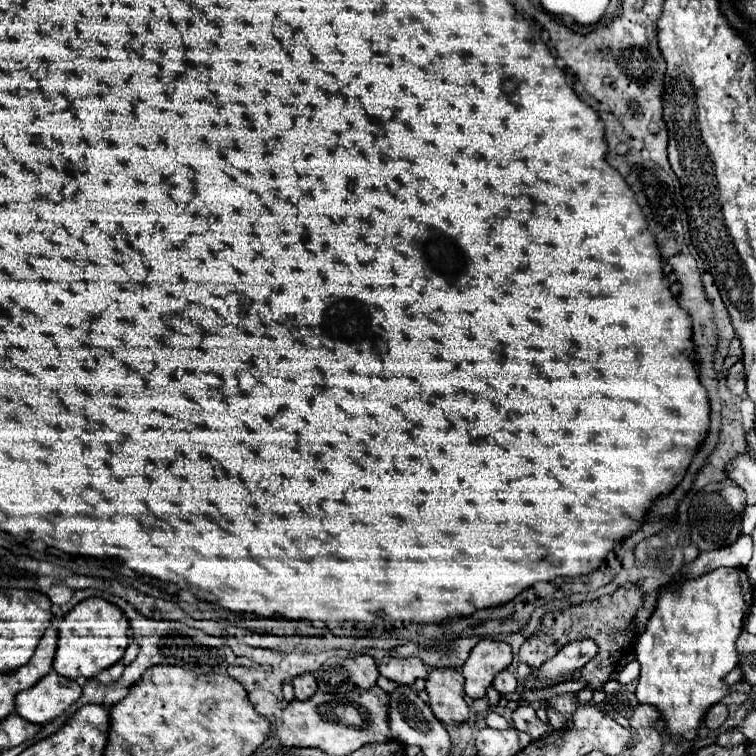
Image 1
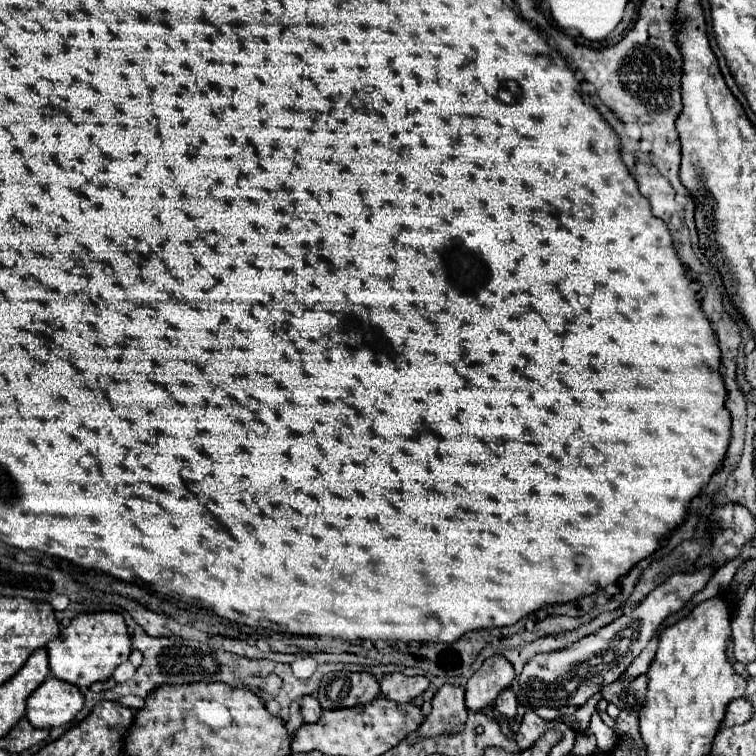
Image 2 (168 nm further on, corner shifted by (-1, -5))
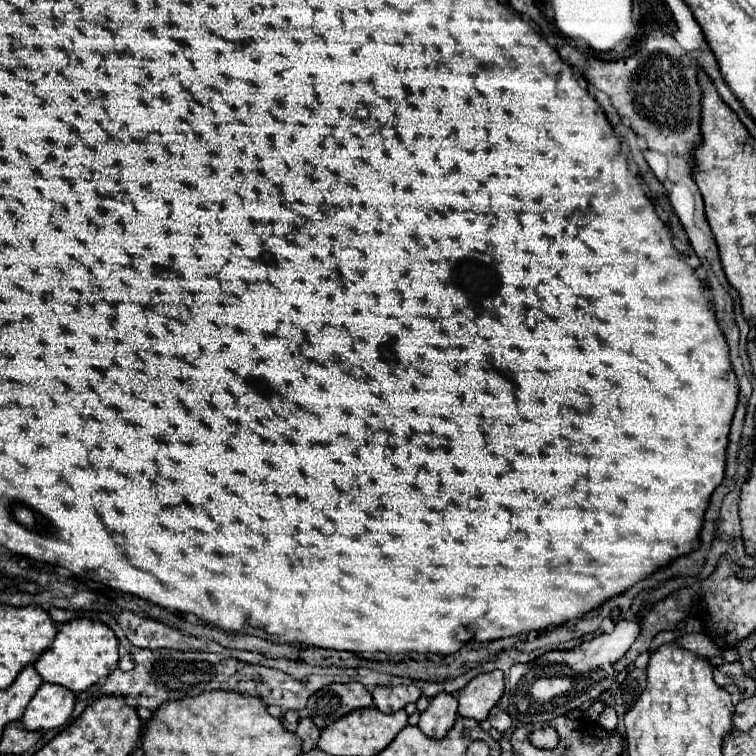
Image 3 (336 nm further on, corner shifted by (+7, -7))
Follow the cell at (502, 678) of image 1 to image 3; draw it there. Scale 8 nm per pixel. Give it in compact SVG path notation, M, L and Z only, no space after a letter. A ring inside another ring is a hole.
M494 707L494 709L490 711L488 721L490 721L490 725L492 725L496 731L500 731L500 733L506 733L506 731L512 727L512 719L510 719L508 713L502 711L500 707Z

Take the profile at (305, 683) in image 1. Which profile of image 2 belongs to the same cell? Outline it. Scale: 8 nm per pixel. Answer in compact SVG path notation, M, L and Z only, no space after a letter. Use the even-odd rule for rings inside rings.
M306 695L300 699L300 713L306 723L314 723L320 717L320 711L322 707L314 695Z

